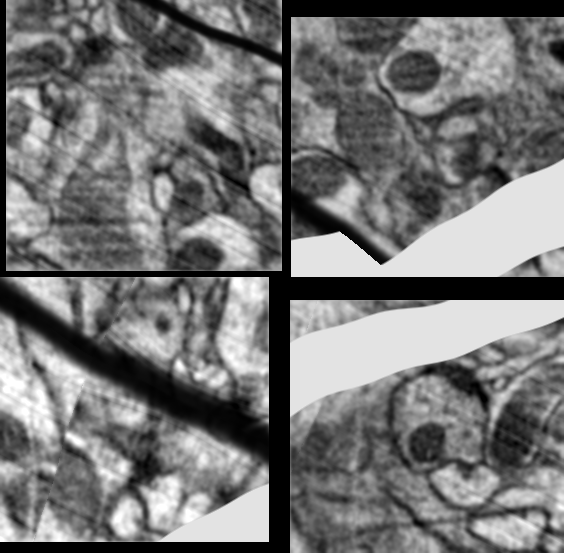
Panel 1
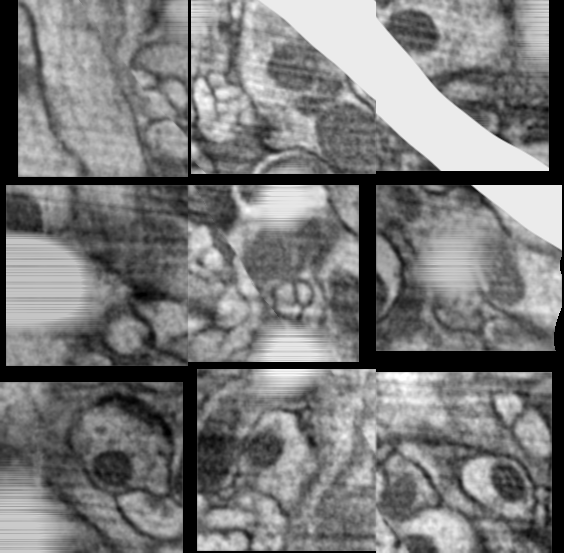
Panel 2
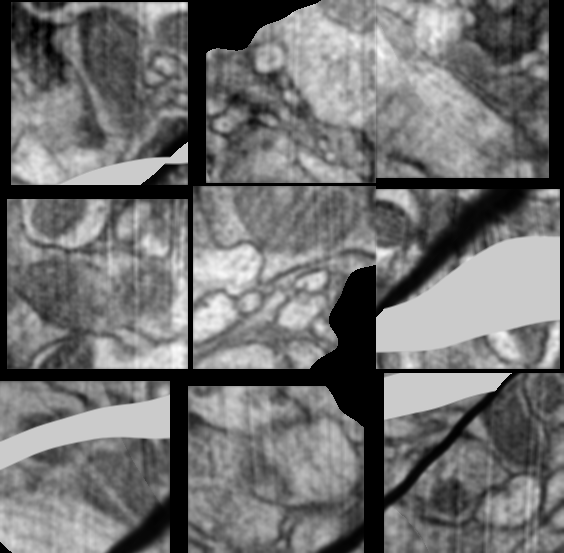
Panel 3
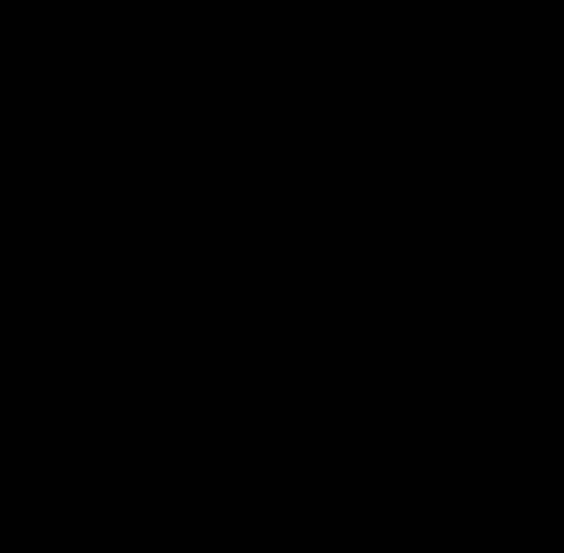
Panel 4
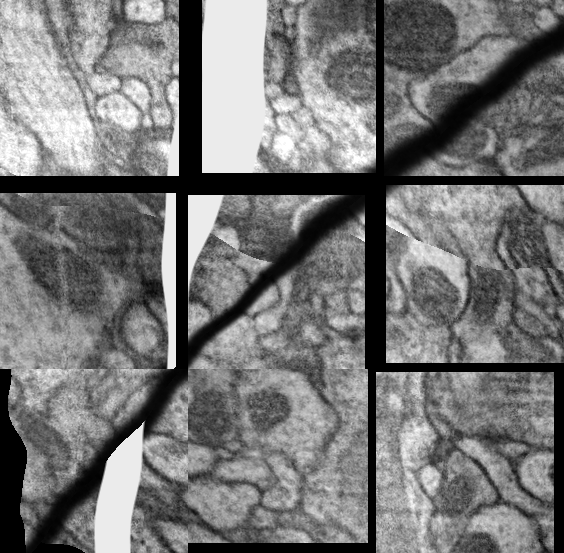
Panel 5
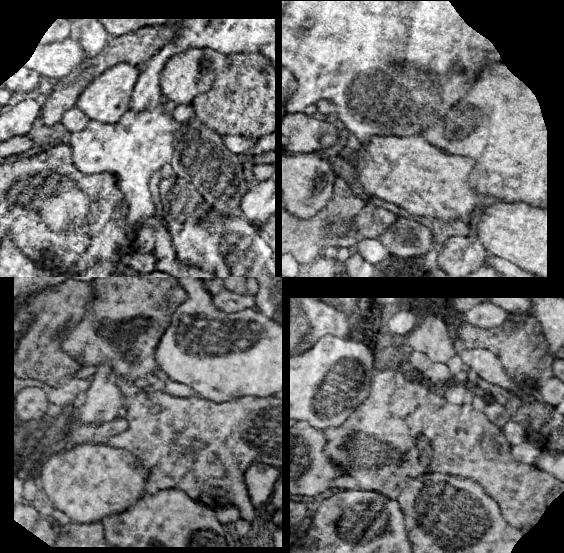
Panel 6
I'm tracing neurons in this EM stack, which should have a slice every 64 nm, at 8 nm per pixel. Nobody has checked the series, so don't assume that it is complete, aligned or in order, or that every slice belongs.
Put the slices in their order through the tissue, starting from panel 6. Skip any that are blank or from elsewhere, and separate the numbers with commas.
6, 3, 1, 2, 5

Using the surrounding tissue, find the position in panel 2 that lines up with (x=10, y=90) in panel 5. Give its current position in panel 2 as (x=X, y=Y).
(x=63, y=112)

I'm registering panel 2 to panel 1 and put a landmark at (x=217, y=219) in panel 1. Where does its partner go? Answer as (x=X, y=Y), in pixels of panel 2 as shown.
(x=429, y=514)

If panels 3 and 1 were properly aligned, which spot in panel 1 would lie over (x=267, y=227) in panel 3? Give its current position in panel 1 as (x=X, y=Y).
(x=72, y=216)

